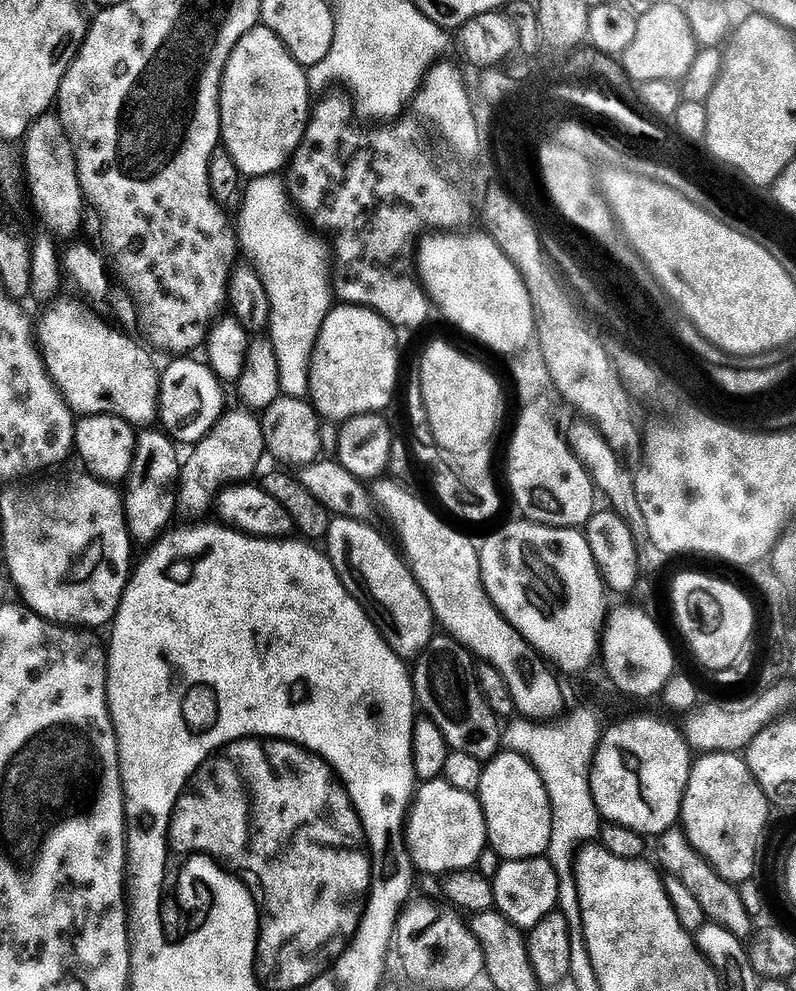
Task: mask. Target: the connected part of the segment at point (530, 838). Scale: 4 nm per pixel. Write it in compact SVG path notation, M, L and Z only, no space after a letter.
M504 750L487 761L484 764L478 799L484 811L489 845L499 854L501 861L534 860L547 853L552 829L552 807L538 770L534 770L534 766L530 766L526 758L522 758L517 752Z

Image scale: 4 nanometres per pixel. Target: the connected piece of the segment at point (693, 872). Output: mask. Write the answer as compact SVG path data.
M677 826L664 833L659 837L658 844L660 844L660 860L665 868L663 871L678 878L682 886L686 886L690 894L694 894L694 899L698 901L698 906L702 906L705 917L711 923L720 924L726 930L730 930L730 934L734 934L739 940L747 941L748 935L752 932L754 917L748 914L742 906L742 898L739 897L737 885L725 882L715 872L703 854L692 845L683 827Z

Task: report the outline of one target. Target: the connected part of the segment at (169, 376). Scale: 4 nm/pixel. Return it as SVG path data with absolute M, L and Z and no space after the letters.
M176 358L168 369L159 373L159 399L158 399L158 424L165 433L168 434L175 441L177 445L193 446L208 432L214 428L217 421L226 411L224 405L224 392L221 381L214 375L212 369L208 367L207 363L201 362L200 364L196 358Z

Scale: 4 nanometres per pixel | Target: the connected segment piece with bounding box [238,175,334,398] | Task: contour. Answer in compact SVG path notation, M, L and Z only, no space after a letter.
M275 175L270 176L257 176L247 181L246 187L243 189L244 201L240 204L240 232L238 228L238 244L241 249L245 248L248 251L250 262L255 265L258 270L258 274L262 278L262 282L266 286L266 294L268 295L268 318L266 321L267 331L270 333L270 339L274 350L276 351L276 357L278 358L278 374L280 375L280 391L285 396L299 396L301 398L308 396L308 372L312 368L312 351L316 345L316 339L318 334L322 330L324 325L324 319L328 317L330 309L333 307L334 300L330 295L329 287L320 278L320 272L312 265L312 248L308 245L308 240L304 236L300 236L300 232L296 228L292 228L292 220L288 213L284 212L284 200L286 204L286 196L284 193L283 181L278 179Z

